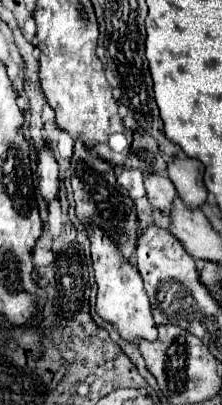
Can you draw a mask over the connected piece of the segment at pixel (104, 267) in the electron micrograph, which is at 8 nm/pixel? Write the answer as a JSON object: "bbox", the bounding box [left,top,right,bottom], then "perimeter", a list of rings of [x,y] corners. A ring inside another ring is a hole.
{"bbox":[89,226,157,342],"perimeter":[[[91,226],[89,228],[89,240],[91,240],[91,258],[93,258],[93,270],[95,270],[95,282],[97,282],[97,314],[115,324],[119,336],[125,342],[139,342],[139,340],[155,340],[157,336],[157,324],[151,316],[149,296],[143,290],[143,280],[133,264],[123,260],[119,248],[109,240],[109,236]]]}

